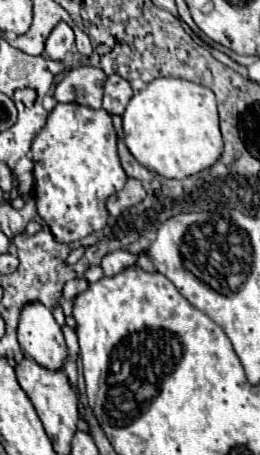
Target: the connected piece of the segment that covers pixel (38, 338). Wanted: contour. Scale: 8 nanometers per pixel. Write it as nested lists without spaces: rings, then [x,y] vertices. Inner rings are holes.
[[[41,301],[23,305],[19,315],[17,339],[21,349],[37,363],[49,369],[61,369],[67,357],[67,345],[53,311]]]

